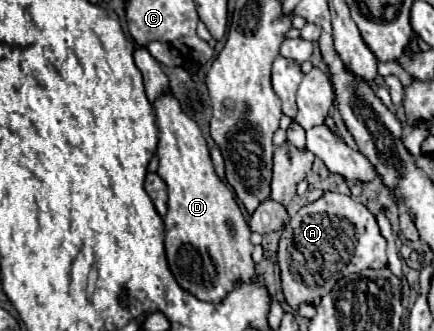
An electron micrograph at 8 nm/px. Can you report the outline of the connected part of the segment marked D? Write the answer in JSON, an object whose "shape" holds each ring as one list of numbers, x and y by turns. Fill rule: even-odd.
{"shape":[[167,92,153,102,159,128,159,170,169,188,169,208,165,222,165,254,177,284,199,300,221,302,229,290,255,274,251,260,251,230,235,202,229,186,217,176,207,142,183,110,179,100]]}

